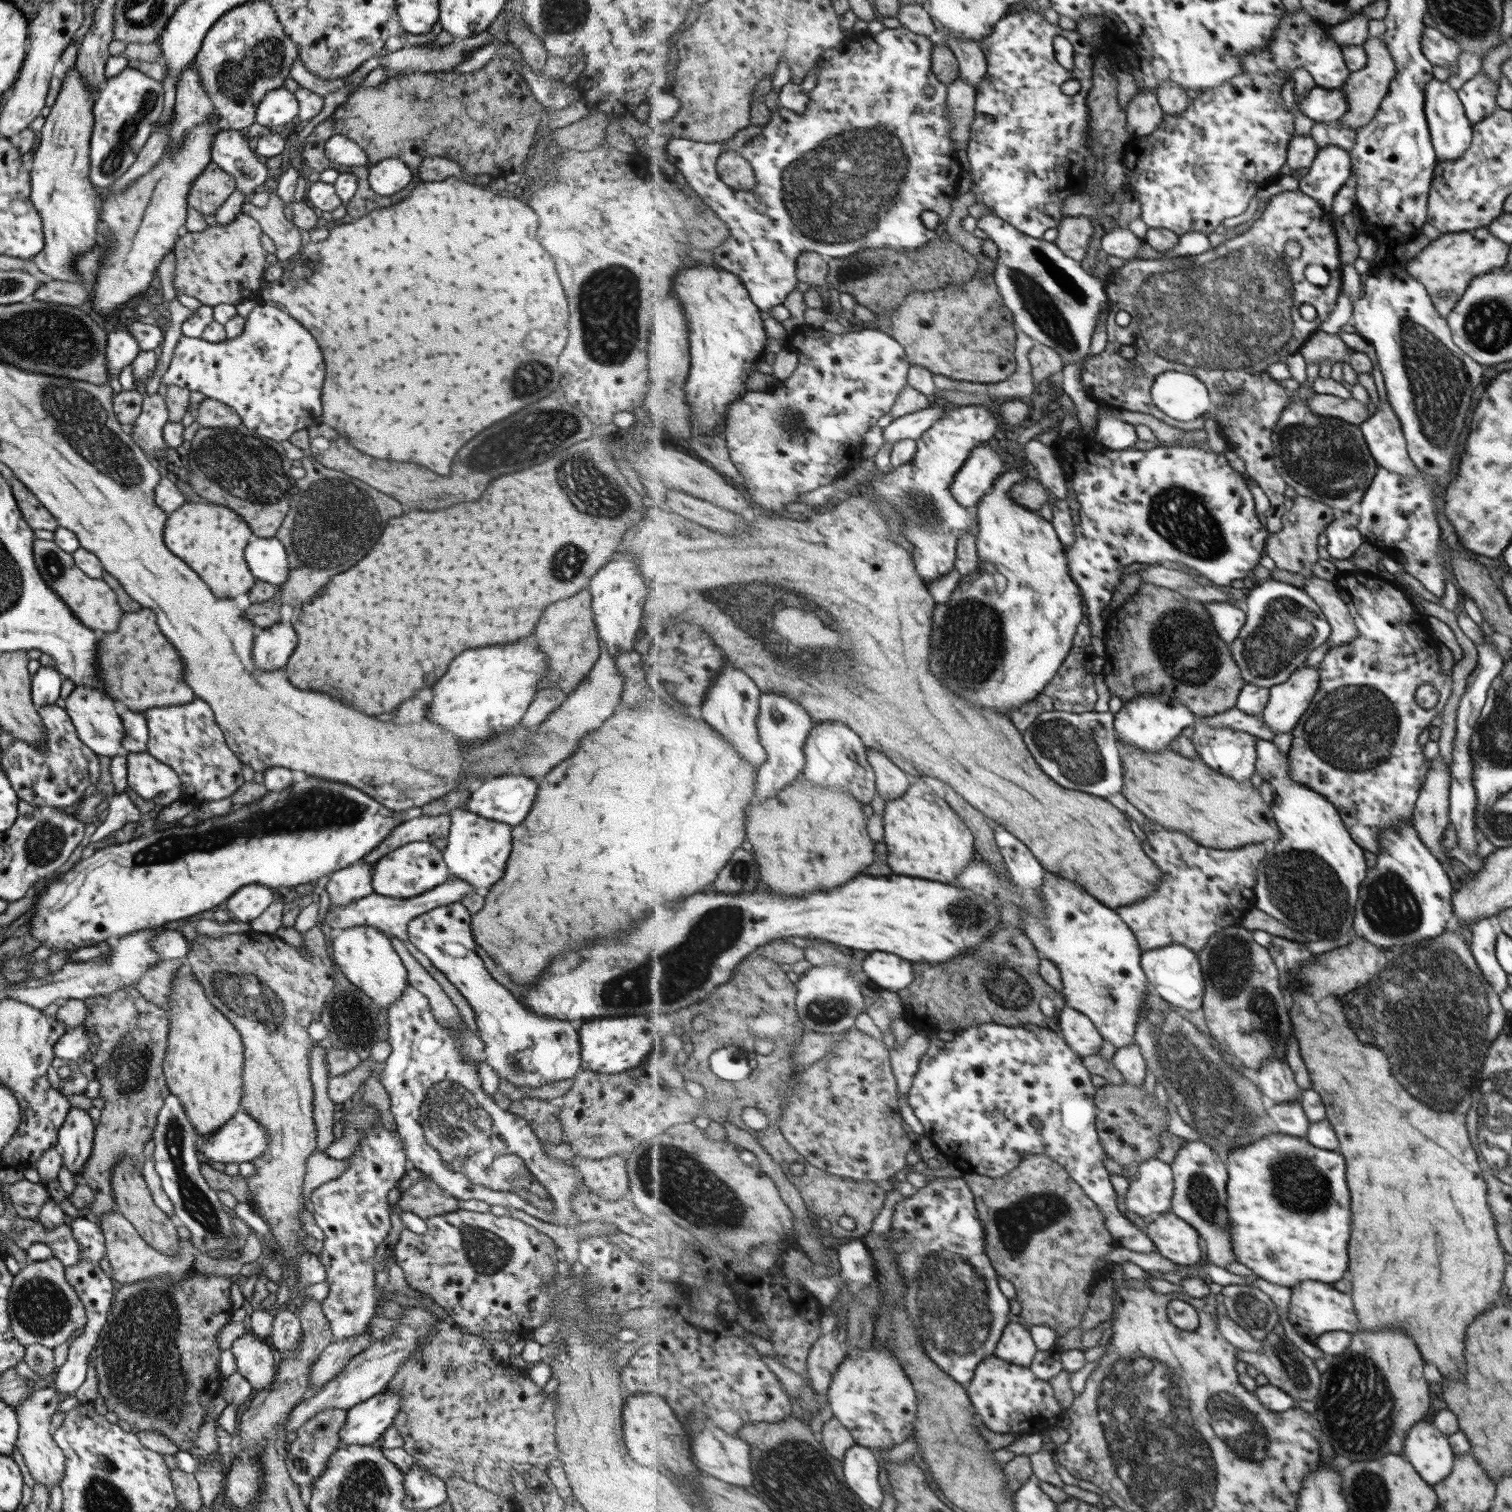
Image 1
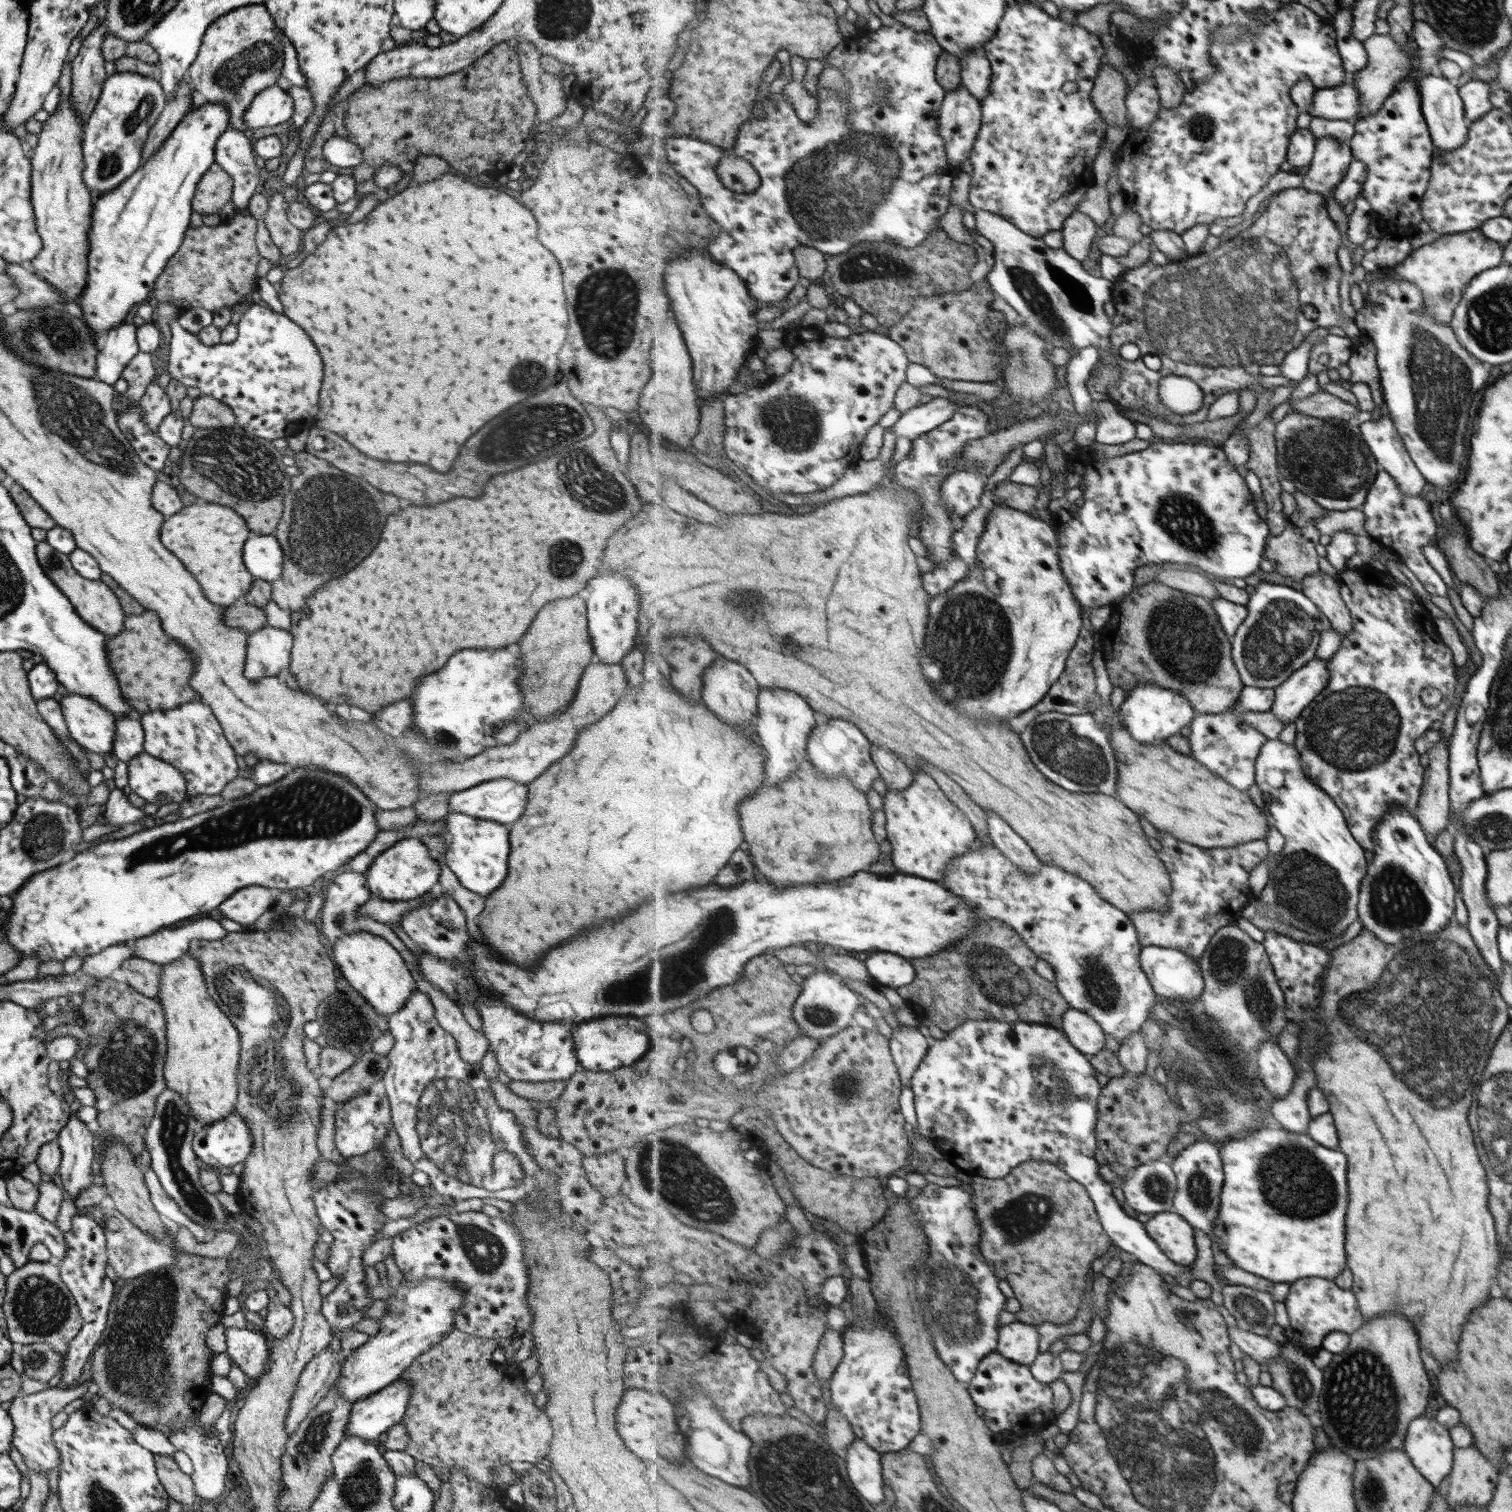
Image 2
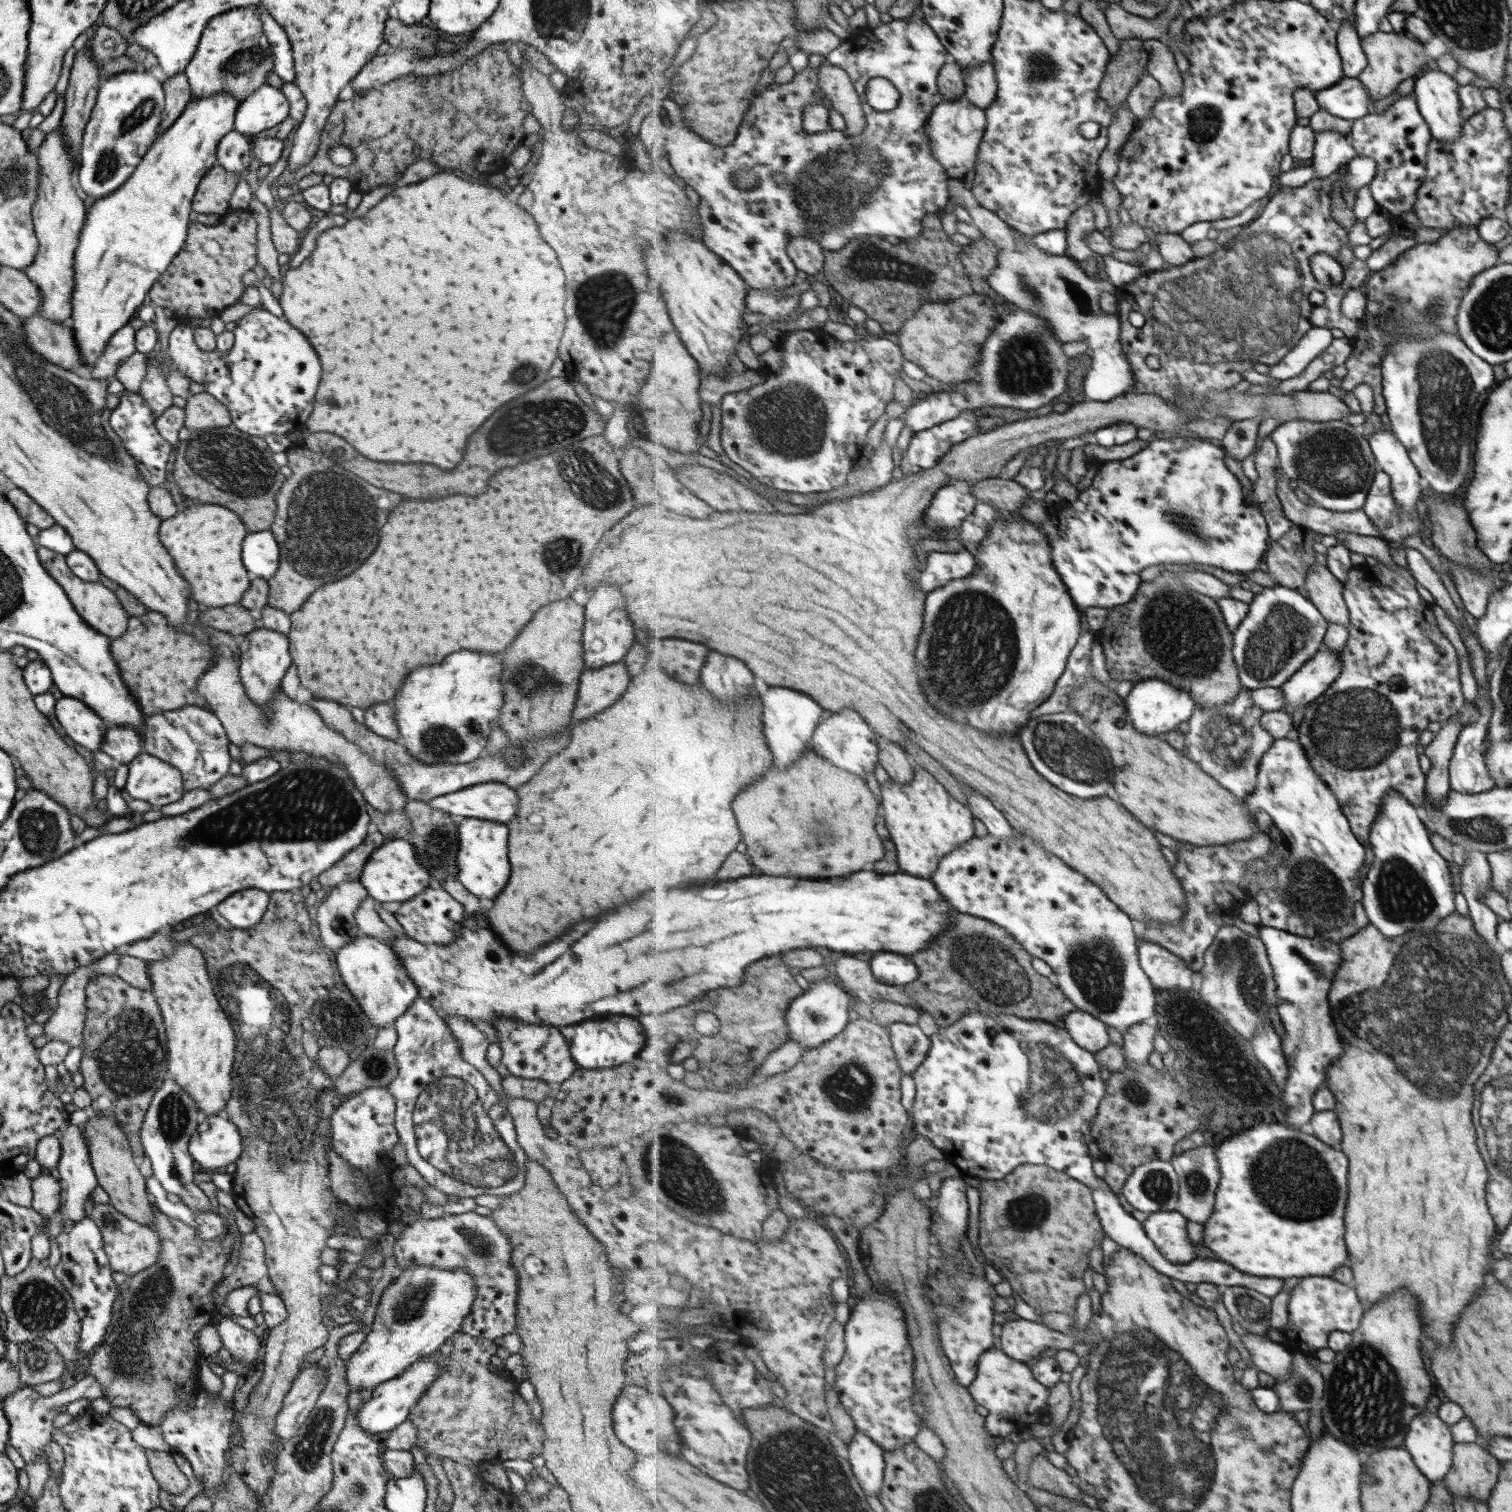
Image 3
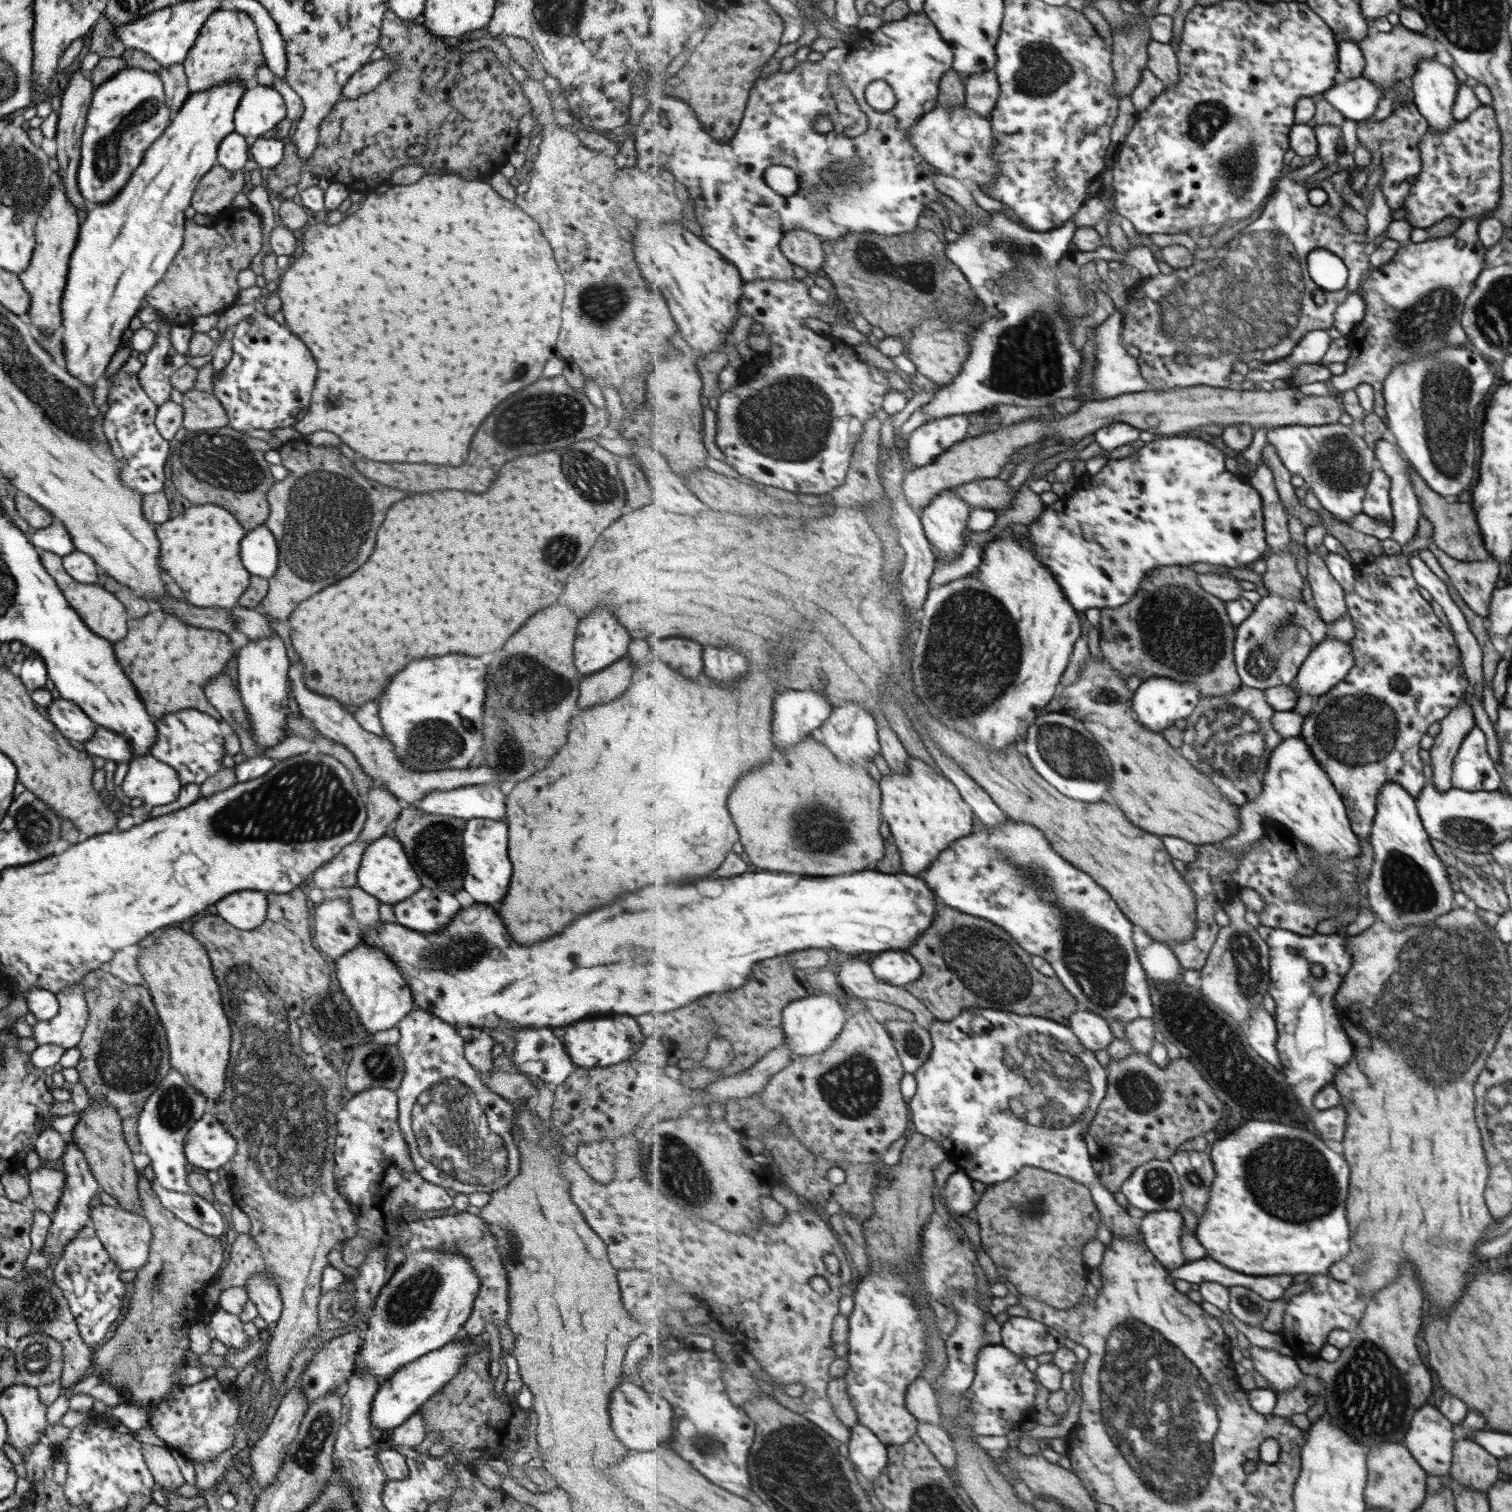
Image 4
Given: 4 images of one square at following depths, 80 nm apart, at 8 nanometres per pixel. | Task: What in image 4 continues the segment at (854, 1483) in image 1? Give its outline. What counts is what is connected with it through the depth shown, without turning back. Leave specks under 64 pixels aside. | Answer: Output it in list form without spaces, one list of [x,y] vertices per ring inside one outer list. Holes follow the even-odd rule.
[[[861,1422],[852,1429],[850,1458],[859,1472],[877,1486],[877,1478],[883,1475],[891,1460],[890,1446]]]

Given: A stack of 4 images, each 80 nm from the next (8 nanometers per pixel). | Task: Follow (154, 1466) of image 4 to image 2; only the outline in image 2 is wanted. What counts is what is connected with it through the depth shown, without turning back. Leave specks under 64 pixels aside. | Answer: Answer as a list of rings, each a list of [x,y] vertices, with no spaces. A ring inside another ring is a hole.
[[[155,1454],[156,1472],[159,1476],[159,1481],[163,1483],[164,1490],[169,1494],[171,1499],[174,1499],[185,1508],[191,1508],[194,1502],[200,1501],[200,1498],[195,1493],[194,1483],[191,1475],[184,1474],[176,1464],[176,1461],[170,1455]]]

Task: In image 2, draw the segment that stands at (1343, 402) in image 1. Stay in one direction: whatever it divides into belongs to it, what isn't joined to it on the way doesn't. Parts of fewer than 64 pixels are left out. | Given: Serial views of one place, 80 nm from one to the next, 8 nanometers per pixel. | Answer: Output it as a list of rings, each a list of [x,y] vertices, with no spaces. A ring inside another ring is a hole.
[[[1318,391],[1294,403],[1292,412],[1296,411],[1308,417],[1322,419],[1338,418],[1355,422],[1356,416],[1358,416],[1361,410],[1329,392]]]

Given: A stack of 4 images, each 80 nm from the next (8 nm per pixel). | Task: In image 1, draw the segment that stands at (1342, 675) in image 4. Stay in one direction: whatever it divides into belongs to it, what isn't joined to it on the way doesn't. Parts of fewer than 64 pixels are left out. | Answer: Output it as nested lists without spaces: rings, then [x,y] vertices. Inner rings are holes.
[[[1299,668],[1291,679],[1272,688],[1272,699],[1263,717],[1277,732],[1293,732],[1315,702],[1321,684],[1318,668]]]

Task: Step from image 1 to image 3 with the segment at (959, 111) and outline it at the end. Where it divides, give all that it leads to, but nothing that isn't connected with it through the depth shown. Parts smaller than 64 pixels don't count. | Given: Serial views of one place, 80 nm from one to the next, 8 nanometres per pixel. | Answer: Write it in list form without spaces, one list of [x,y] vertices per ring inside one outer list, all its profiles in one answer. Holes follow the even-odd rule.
[[[967,95],[940,103],[927,124],[933,155],[952,177],[964,178],[979,168],[979,154],[988,128],[986,110],[976,106]]]

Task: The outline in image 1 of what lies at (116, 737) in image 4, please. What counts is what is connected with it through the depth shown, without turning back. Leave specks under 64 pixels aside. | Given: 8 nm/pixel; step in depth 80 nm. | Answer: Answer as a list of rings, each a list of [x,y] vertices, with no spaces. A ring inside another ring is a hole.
[[[128,709],[120,714],[120,718],[125,730],[121,743],[122,749],[126,750],[125,755],[147,752],[149,732],[143,713]]]

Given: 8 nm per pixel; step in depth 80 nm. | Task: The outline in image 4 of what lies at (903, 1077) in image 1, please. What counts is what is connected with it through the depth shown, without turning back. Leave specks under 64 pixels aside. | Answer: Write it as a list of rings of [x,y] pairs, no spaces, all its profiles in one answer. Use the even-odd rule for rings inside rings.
[[[892,1019],[886,1022],[886,1026],[903,1057],[906,1071],[914,1075],[929,1061],[935,1050],[931,1032],[917,1021]]]

